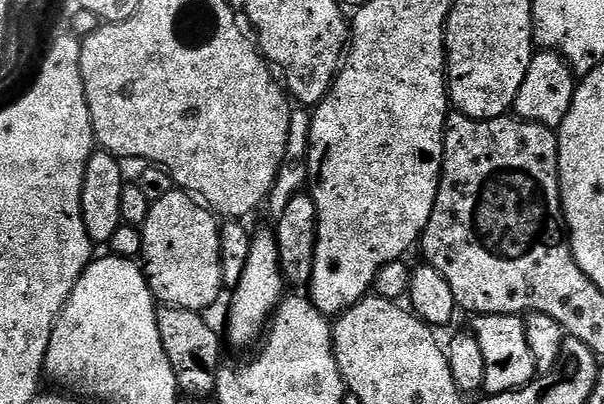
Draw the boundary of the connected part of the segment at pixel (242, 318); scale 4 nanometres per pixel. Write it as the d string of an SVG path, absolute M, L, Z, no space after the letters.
M269 228L262 233L254 232L252 238L247 265L237 287L232 290L233 302L229 305L229 341L237 349L249 349L253 344L256 346L266 336L267 326L287 293L276 232Z

